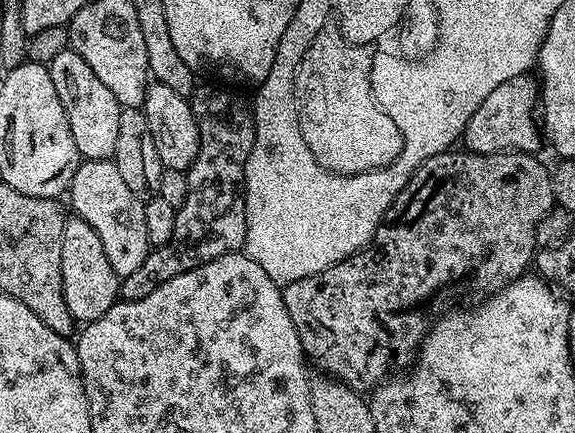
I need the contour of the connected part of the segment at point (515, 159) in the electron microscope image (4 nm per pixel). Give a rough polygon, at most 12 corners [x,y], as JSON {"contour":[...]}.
{"contour":[[520,152],[431,156],[362,250],[281,295],[306,355],[372,387],[409,311],[522,277],[555,206]]}

